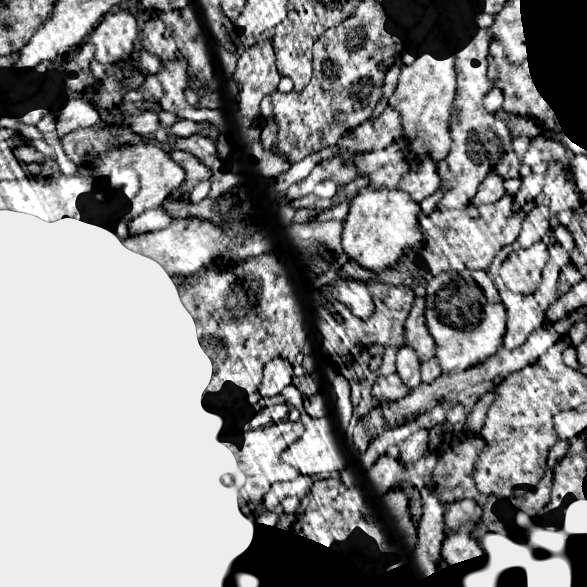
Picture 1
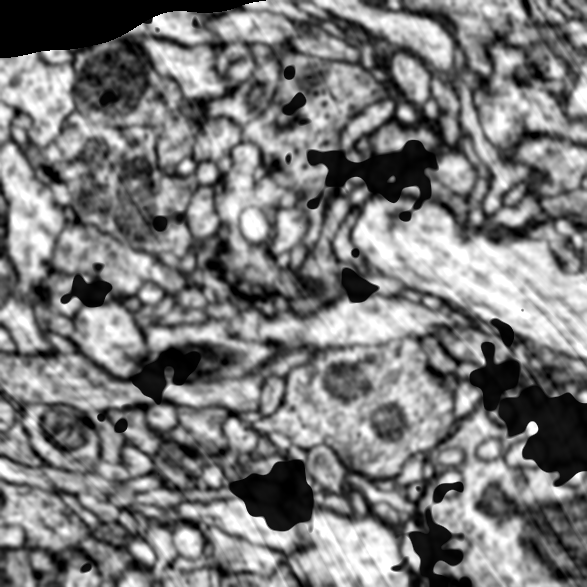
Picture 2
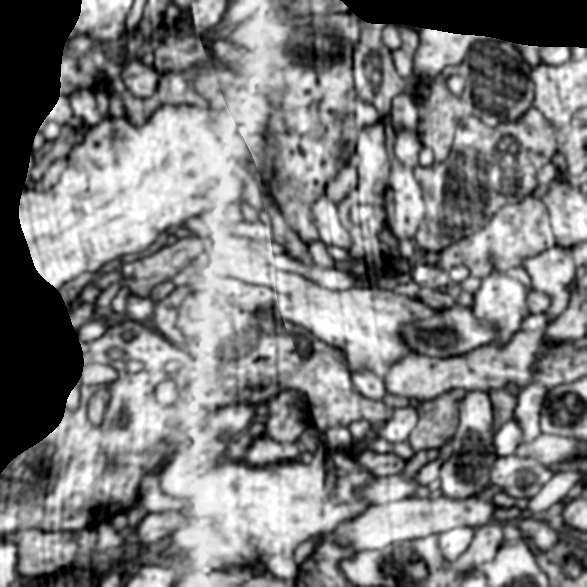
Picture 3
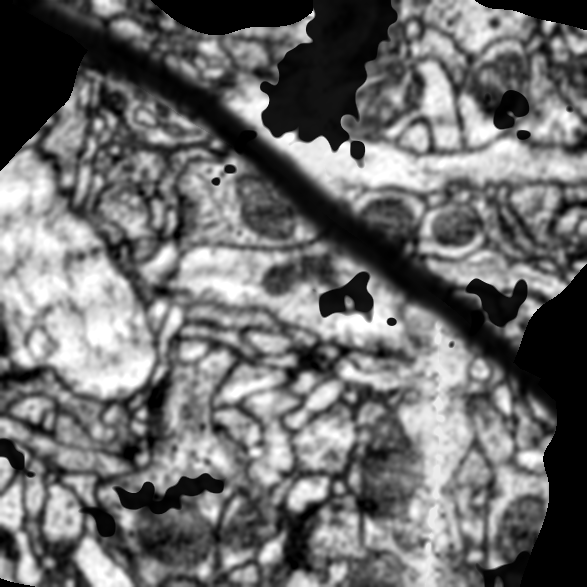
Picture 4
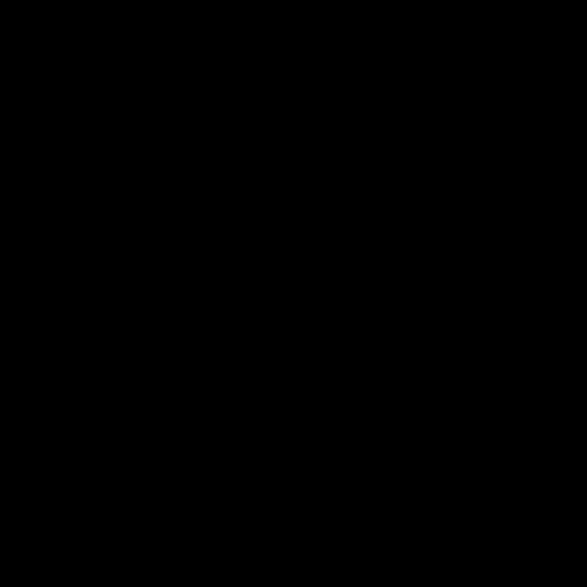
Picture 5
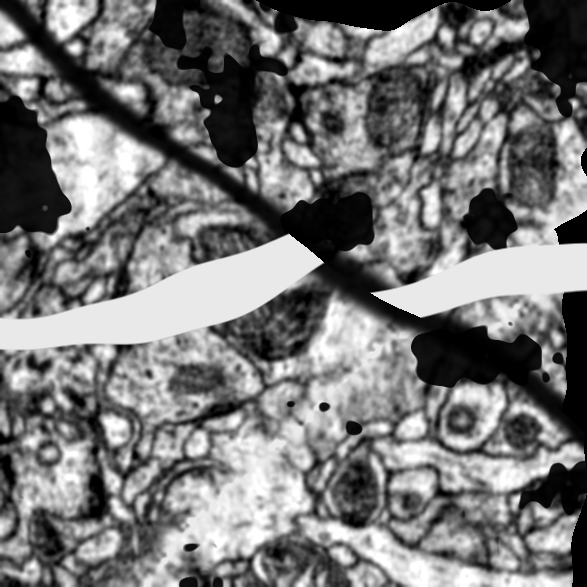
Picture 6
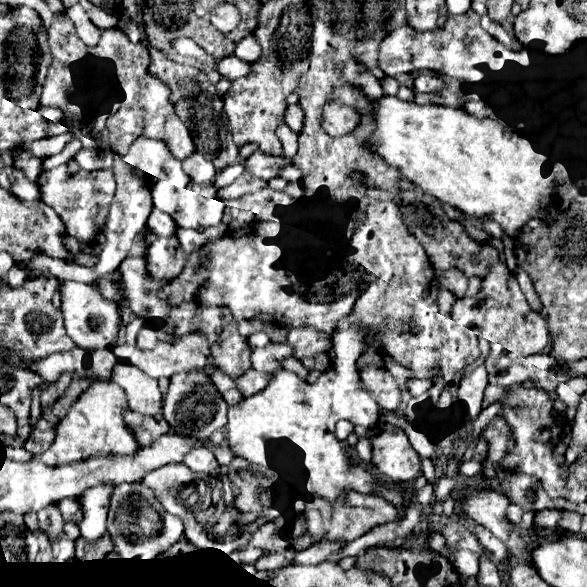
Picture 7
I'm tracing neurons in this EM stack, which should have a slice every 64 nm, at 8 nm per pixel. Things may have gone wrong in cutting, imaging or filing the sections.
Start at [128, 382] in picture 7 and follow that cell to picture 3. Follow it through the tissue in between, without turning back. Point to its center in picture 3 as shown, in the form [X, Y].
[521, 477]

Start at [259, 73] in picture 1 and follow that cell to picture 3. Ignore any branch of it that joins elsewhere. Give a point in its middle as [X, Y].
[403, 111]

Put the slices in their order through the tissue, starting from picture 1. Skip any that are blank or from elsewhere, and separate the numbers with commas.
1, 2, 3, 4, 6, 7

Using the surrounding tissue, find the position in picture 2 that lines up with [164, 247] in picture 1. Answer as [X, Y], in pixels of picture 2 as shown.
[397, 317]

